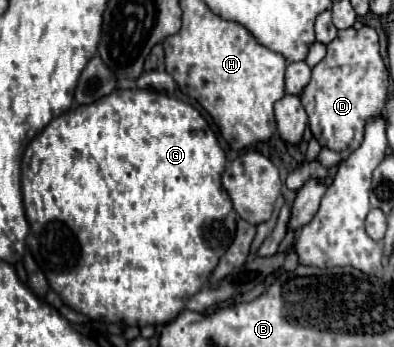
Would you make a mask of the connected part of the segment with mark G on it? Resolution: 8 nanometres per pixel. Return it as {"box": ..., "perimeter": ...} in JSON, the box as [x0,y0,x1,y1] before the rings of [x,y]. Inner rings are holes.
{"box":[21,89,235,327],"perimeter":[[[117,89],[117,91],[109,93],[109,97],[101,97],[101,101],[93,101],[93,105],[79,105],[79,107],[75,107],[75,109],[63,113],[61,117],[55,117],[55,119],[27,145],[27,149],[25,149],[25,153],[23,153],[23,161],[21,161],[21,191],[23,191],[25,215],[27,215],[29,231],[31,231],[31,235],[27,235],[27,247],[29,247],[31,255],[35,257],[37,265],[41,267],[41,271],[45,273],[45,277],[47,277],[51,289],[53,289],[53,291],[63,299],[63,303],[67,303],[71,309],[81,311],[83,315],[87,315],[87,317],[91,317],[91,319],[95,319],[95,321],[107,321],[107,323],[117,323],[117,325],[139,325],[139,327],[143,327],[143,325],[165,325],[165,323],[173,321],[173,319],[185,309],[189,297],[193,297],[193,295],[207,283],[207,279],[209,279],[211,271],[215,269],[217,261],[221,259],[221,255],[227,251],[227,247],[231,245],[231,241],[233,241],[233,237],[235,237],[235,211],[233,211],[233,205],[231,205],[231,201],[229,201],[229,195],[225,193],[225,189],[223,189],[223,185],[221,185],[221,173],[223,173],[223,169],[225,169],[225,153],[223,153],[223,149],[219,147],[213,129],[207,125],[207,121],[201,117],[201,113],[199,113],[193,105],[189,105],[189,103],[185,103],[185,101],[175,96],[159,92],[153,93],[153,91],[145,91],[145,89]]]}

